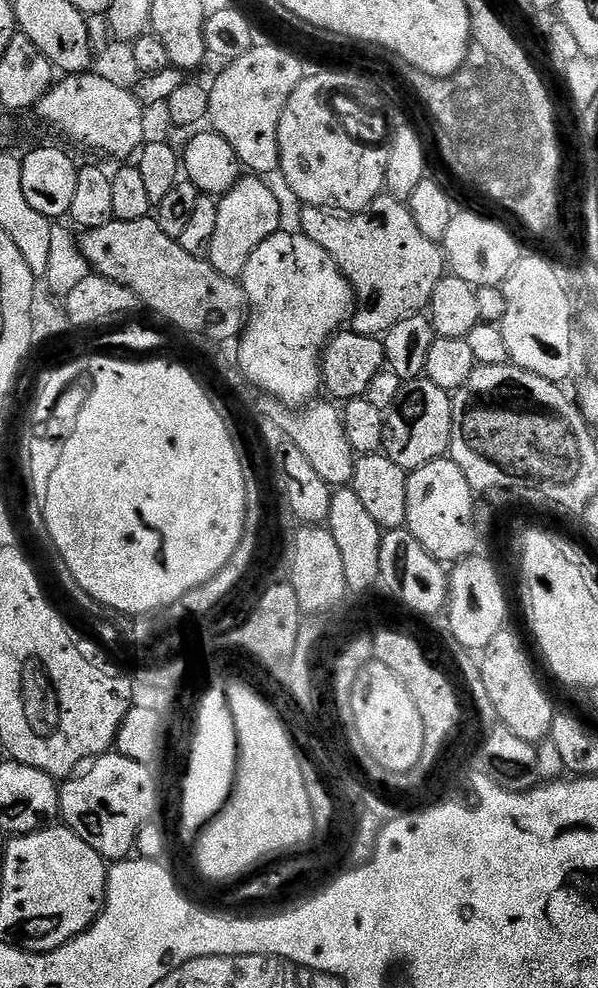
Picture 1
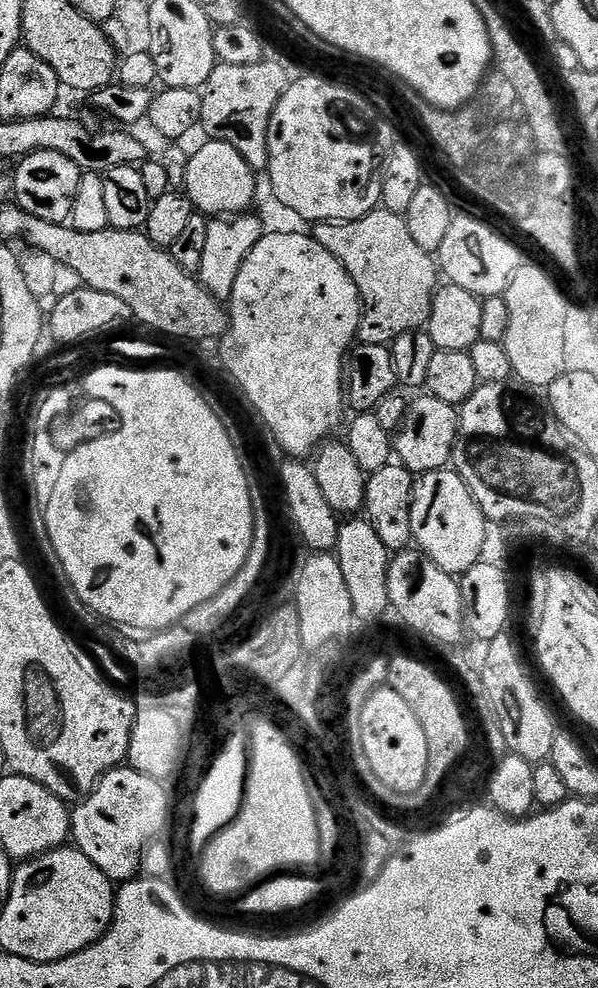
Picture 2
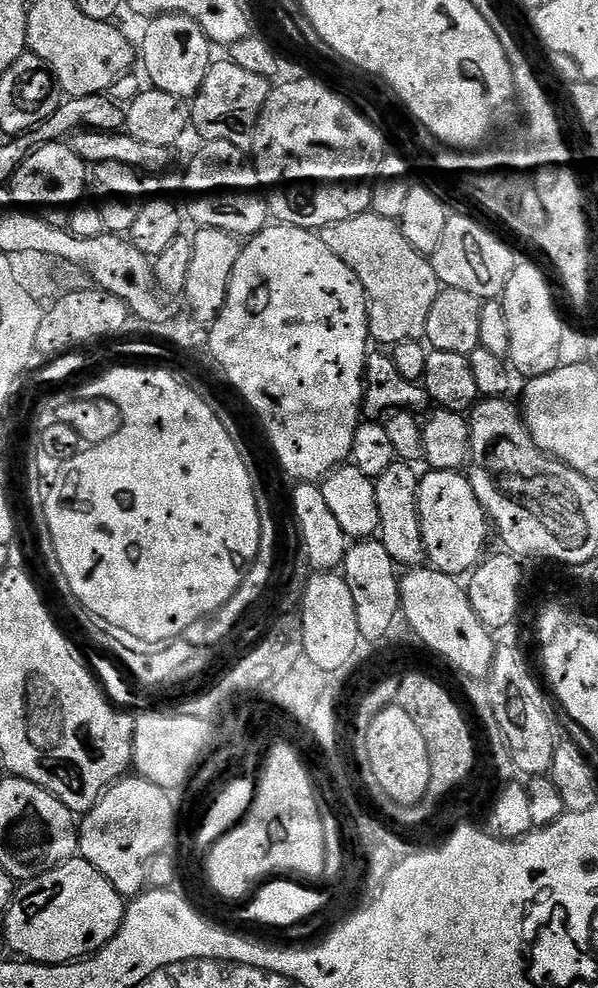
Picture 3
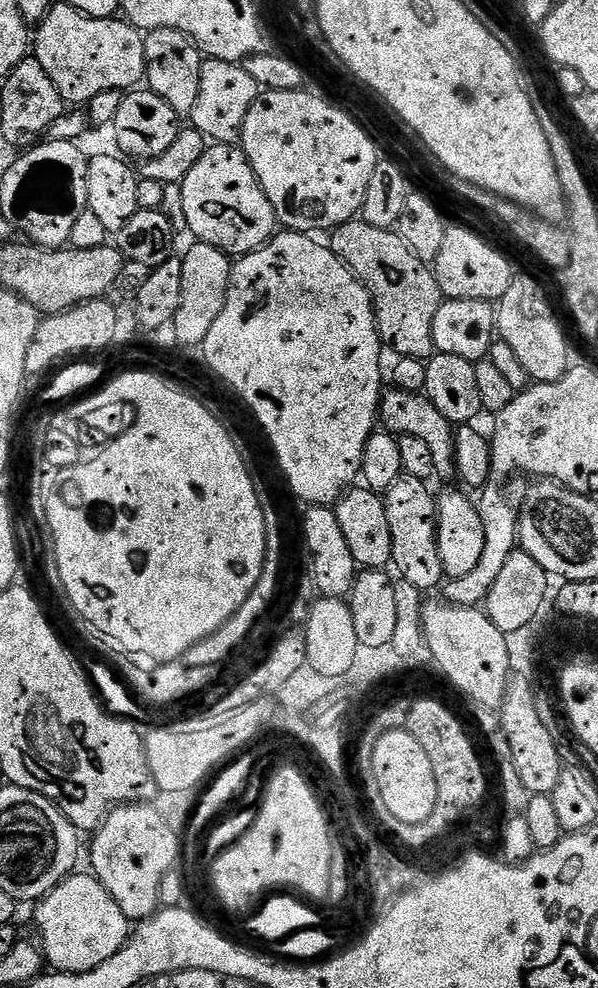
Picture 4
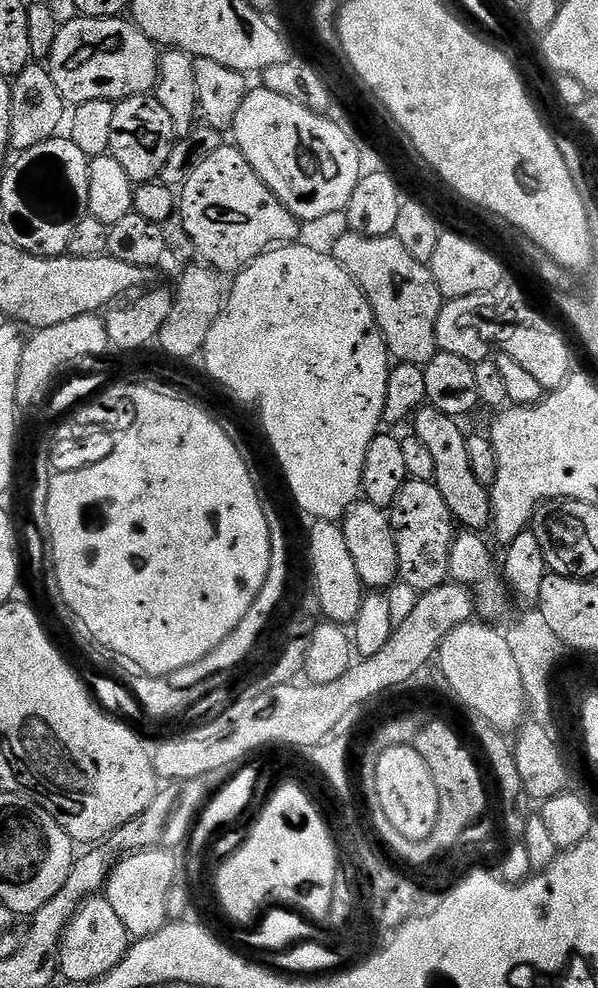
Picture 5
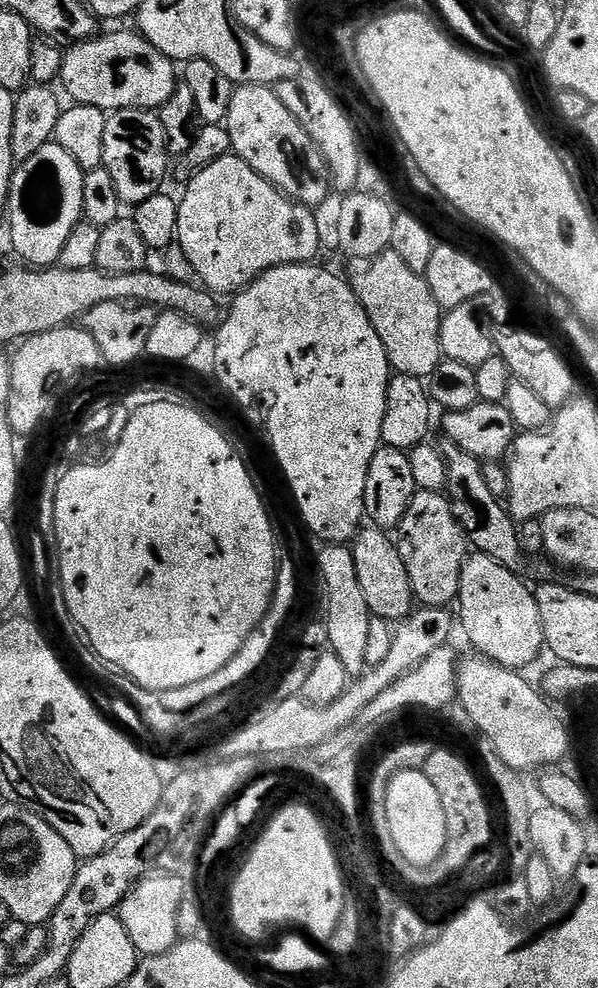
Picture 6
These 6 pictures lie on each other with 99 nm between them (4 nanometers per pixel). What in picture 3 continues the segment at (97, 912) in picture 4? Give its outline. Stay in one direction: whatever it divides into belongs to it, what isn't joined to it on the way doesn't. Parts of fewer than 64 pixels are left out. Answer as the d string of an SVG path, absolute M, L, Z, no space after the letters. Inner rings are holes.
M83 858L67 860L37 880L19 885L16 898L3 913L4 940L17 952L17 957L34 964L75 964L96 955L116 937L124 923L125 897L90 862Z

